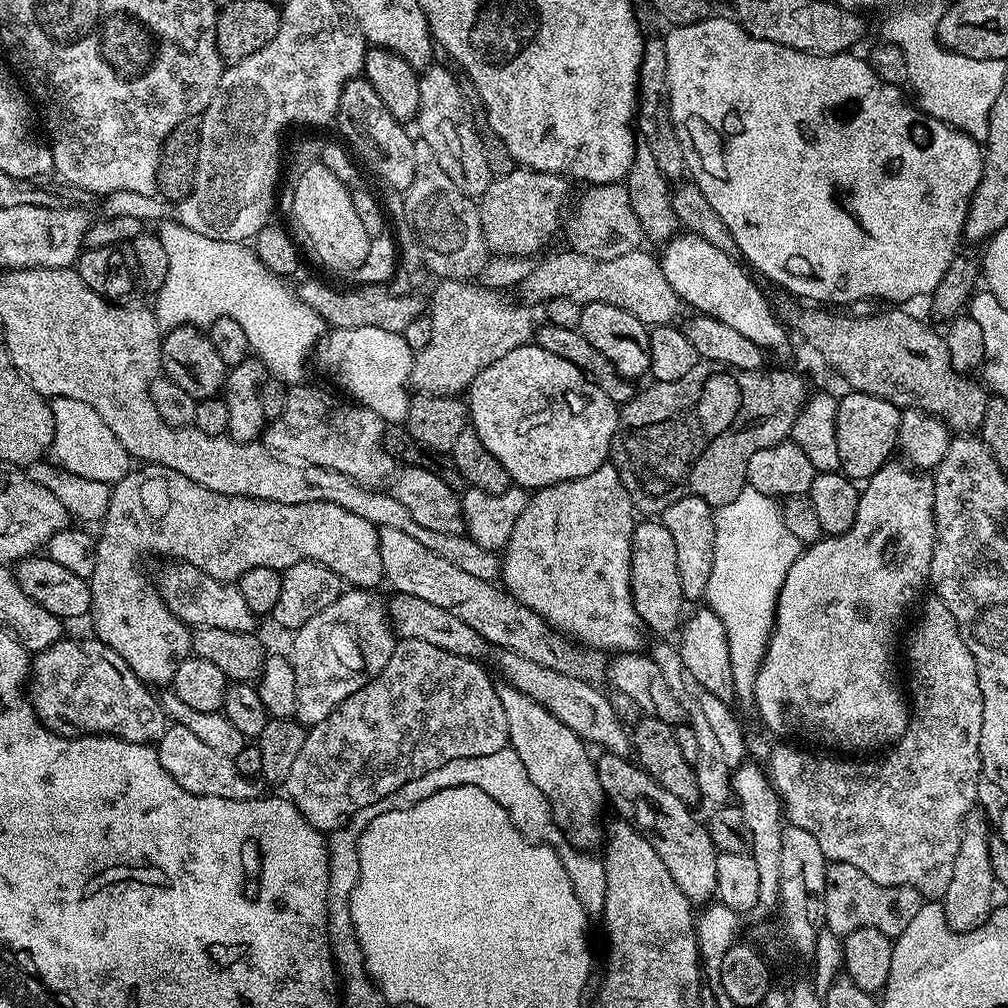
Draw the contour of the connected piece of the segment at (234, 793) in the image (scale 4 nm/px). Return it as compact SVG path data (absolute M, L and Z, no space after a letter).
M172 724L165 727L155 745L158 762L162 762L162 770L182 786L182 790L190 790L190 794L209 796L210 798L230 798L231 800L259 800L262 789L250 776L243 776L238 770L235 759L226 754L218 754L206 742L200 741L186 726Z

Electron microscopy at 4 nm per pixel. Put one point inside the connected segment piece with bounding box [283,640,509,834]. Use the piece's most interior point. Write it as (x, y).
(426, 707)

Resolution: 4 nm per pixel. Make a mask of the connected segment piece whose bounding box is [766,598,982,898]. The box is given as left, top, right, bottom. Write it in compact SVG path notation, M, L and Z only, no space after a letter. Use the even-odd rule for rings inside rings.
M938 598L925 599L924 609L920 612L920 621L912 632L912 641L908 644L908 668L912 673L906 678L906 688L910 693L910 719L908 728L895 743L885 751L881 760L835 760L832 756L815 756L804 748L795 748L788 742L780 742L776 748L769 751L766 761L767 771L770 773L772 786L779 794L782 807L786 813L787 821L809 834L814 834L818 846L822 846L822 854L825 861L834 864L849 864L858 866L866 878L874 878L882 886L910 886L920 892L924 898L942 898L946 894L946 886L950 886L950 874L954 874L954 858L958 854L958 842L960 841L960 829L964 817L973 811L976 800L976 791L982 785L982 773L980 770L980 743L982 742L982 690L978 690L978 670L974 662L974 654L966 646L962 634L956 625L954 614Z

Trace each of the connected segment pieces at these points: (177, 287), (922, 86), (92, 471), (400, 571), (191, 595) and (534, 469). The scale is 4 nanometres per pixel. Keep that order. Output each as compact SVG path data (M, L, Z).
M174 218L165 219L159 228L158 235L162 246L166 246L166 258L170 261L166 270L166 282L162 282L160 291L154 296L156 323L161 329L207 326L223 316L234 318L234 322L242 326L249 349L255 359L264 364L267 375L282 381L285 386L299 385L305 379L304 359L313 355L320 337L326 332L325 322L320 315L301 302L295 291L284 285L287 283L281 277L266 270L262 262L256 259L256 253L251 247L234 242L218 242L214 238L206 238L206 234L194 234L194 230L186 230L186 226Z
M908 4L897 12L888 16L884 24L883 39L889 44L898 46L902 54L906 54L906 70L908 71L907 83L912 84L916 91L915 103L926 114L946 122L951 128L959 132L965 132L977 142L987 141L988 138L988 115L998 102L998 94L1002 90L1002 82L1006 79L1005 61L1002 60L979 60L978 58L966 58L957 52L951 52L940 43L940 37L936 35L936 27L940 21L941 9L932 4Z
M54 398L51 405L55 432L50 454L58 466L78 476L109 485L121 480L130 471L132 460L128 452L89 403L76 398Z
M381 528L379 534L384 580L386 584L392 587L391 591L393 593L410 594L414 598L422 598L426 602L431 602L434 606L442 606L442 610L450 610L450 614L454 614L454 618L462 618L462 622L466 622L466 626L470 626L470 630L477 632L491 647L493 644L496 650L522 654L522 658L530 658L530 662L538 662L538 666L546 666L550 670L556 670L558 674L566 674L589 682L600 682L608 668L609 682L626 699L633 700L641 708L639 711L643 715L653 716L673 726L685 723L686 707L684 708L683 702L676 697L677 689L668 683L667 678L662 674L662 670L658 670L658 666L652 660L651 655L635 654L633 652L616 654L611 657L612 662L607 666L605 663L607 657L603 651L581 646L569 637L561 635L534 610L522 606L499 583L474 578L474 574L466 574L466 570L454 566L454 562L446 562L446 558L442 558L442 554L434 554L434 550L426 550L426 546L422 546L422 542L418 542L418 538L410 538L410 534L402 534L402 530Z
M168 562L157 576L154 576L156 593L162 602L182 621L193 629L213 628L214 630L234 630L252 632L258 618L246 606L239 587L235 583L225 582L198 570L192 564Z
M529 342L510 350L498 362L486 366L467 389L466 403L470 426L482 438L482 446L506 466L513 485L525 490L545 488L574 478L586 478L602 466L612 450L612 439L620 421L618 405L566 358L542 350Z

